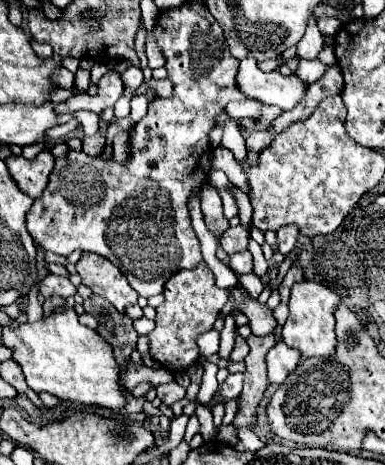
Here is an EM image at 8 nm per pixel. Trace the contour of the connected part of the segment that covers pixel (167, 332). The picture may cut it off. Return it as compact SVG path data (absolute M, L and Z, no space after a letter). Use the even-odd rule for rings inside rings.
M201 261L191 271L179 271L175 273L167 283L163 291L165 301L157 307L155 317L155 329L147 333L149 337L149 353L151 357L163 365L169 371L185 371L191 363L197 361L199 349L197 349L197 337L205 331L213 329L213 323L217 319L217 313L223 311L227 303L227 291L219 289L215 285L215 277L205 261Z

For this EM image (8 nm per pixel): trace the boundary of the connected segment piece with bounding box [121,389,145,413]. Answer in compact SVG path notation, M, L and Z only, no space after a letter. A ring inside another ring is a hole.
M121 389L123 395L125 395L125 409L128 413L141 413L143 411L143 403L145 403L145 397L135 398L131 393L125 389Z

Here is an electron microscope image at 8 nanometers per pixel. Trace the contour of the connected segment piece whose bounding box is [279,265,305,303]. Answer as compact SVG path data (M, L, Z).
M293 265L293 267L287 271L283 283L279 285L279 293L281 293L281 301L283 301L283 303L287 303L287 299L289 299L289 289L291 289L291 285L297 283L297 281L303 281L303 279L305 279L305 277L303 277L303 269L301 269L301 267Z

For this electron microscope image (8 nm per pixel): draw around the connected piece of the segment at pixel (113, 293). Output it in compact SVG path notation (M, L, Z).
M81 253L75 269L81 275L81 281L95 295L105 297L117 311L137 303L139 295L135 295L135 289L127 283L127 277L111 261L95 253Z

